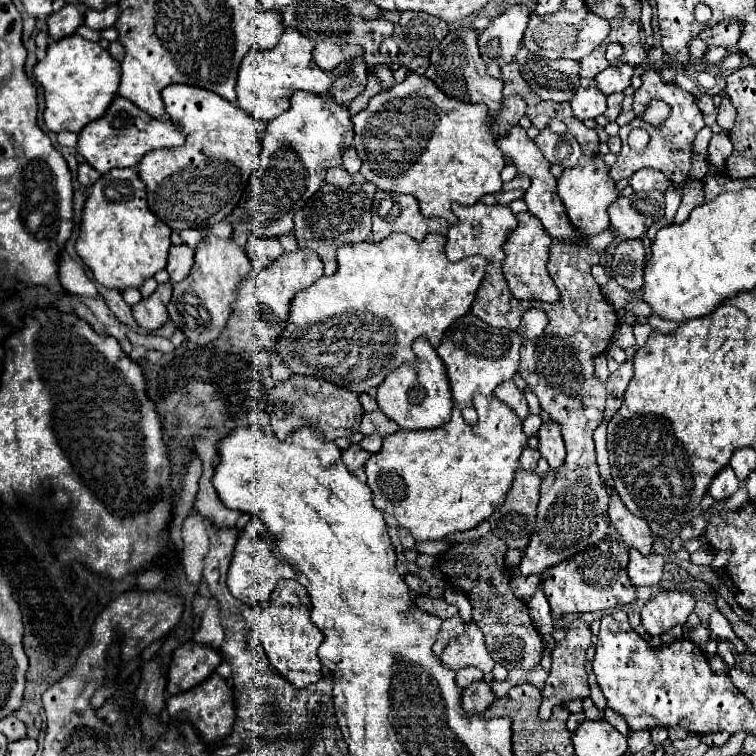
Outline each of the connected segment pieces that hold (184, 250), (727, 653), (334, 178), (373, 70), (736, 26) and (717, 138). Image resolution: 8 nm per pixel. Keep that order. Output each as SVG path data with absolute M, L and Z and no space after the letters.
M171 245L167 259L167 273L173 283L183 281L193 265L193 249L187 245Z
M719 639L719 641L717 641L717 653L727 661L729 667L735 665L735 657L733 657L733 653L731 653L731 645L729 645L729 641Z
M337 165L325 173L325 181L337 187L345 187L345 185L351 185L351 175L341 165Z
M381 63L381 65L375 65L375 67L369 67L369 69L367 69L367 75L375 75L383 91L385 91L385 89L391 89L391 87L397 83L395 77L393 77L391 67L387 67L387 65L383 65L383 63Z
M727 19L721 21L713 27L707 27L705 31L701 31L699 35L707 45L721 45L721 47L733 47L737 45L737 39L741 37L741 23L737 23L735 19Z
M727 133L723 135L713 135L711 137L711 143L709 143L709 163L715 165L717 169L723 167L723 161L731 155L733 151L733 145L731 145L731 139Z

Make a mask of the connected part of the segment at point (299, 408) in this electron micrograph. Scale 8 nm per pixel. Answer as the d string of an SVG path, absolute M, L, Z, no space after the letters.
M291 375L287 381L271 389L267 399L267 413L271 417L271 429L279 439L285 439L295 427L311 425L323 431L329 441L335 441L337 437L351 437L359 431L363 407L353 391L337 387L325 379Z

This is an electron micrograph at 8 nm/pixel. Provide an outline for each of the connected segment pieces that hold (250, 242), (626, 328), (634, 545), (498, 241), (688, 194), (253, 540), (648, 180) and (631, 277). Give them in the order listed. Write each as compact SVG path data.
M249 234L245 251L251 259L253 269L263 269L283 253L283 247L279 239L257 239L253 234Z
M621 323L613 335L613 345L621 347L621 349L627 349L627 347L633 347L635 345L635 339L633 339L633 329L631 325L627 323Z
M603 481L603 485L609 491L609 519L611 519L613 527L619 531L621 541L631 549L641 551L643 555L653 553L653 549L651 549L651 531L649 531L647 521L639 519L631 511L627 511L627 507L623 505L619 493L617 491L611 493L611 489L605 481Z
M475 203L469 207L453 205L453 213L457 215L459 221L453 227L449 227L449 233L447 233L445 255L449 261L459 261L469 255L483 255L489 261L505 259L503 243L511 235L511 231L517 227L517 219L509 207L505 207L505 205L491 207L491 205L483 205L483 203Z
M687 181L683 187L683 197L681 197L681 205L677 209L677 223L685 221L689 217L689 213L699 207L701 203L705 203L705 191L703 191L703 183L701 181Z
M253 517L245 529L239 533L237 539L237 547L229 565L229 591L243 603L257 607L257 605L265 605L269 601L269 595L273 591L273 587L277 585L277 581L281 579L293 579L295 571L291 567L287 567L285 563L277 563L277 559L273 559L271 555L271 545L273 539L269 537L269 531L263 527L261 519Z
M643 167L643 169L635 171L629 177L629 183L631 183L633 191L649 191L649 189L667 191L667 187L671 185L669 179L665 179L665 175L661 175L661 171L649 169L649 167Z
M641 239L619 241L613 249L613 279L627 291L639 291L643 285L645 245Z

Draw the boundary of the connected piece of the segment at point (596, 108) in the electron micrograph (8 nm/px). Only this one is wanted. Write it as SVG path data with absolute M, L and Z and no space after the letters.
M581 77L579 81L579 89L573 95L573 99L569 101L573 115L581 121L585 119L595 119L597 115L601 115L605 111L605 95L595 87L593 79L585 79Z

